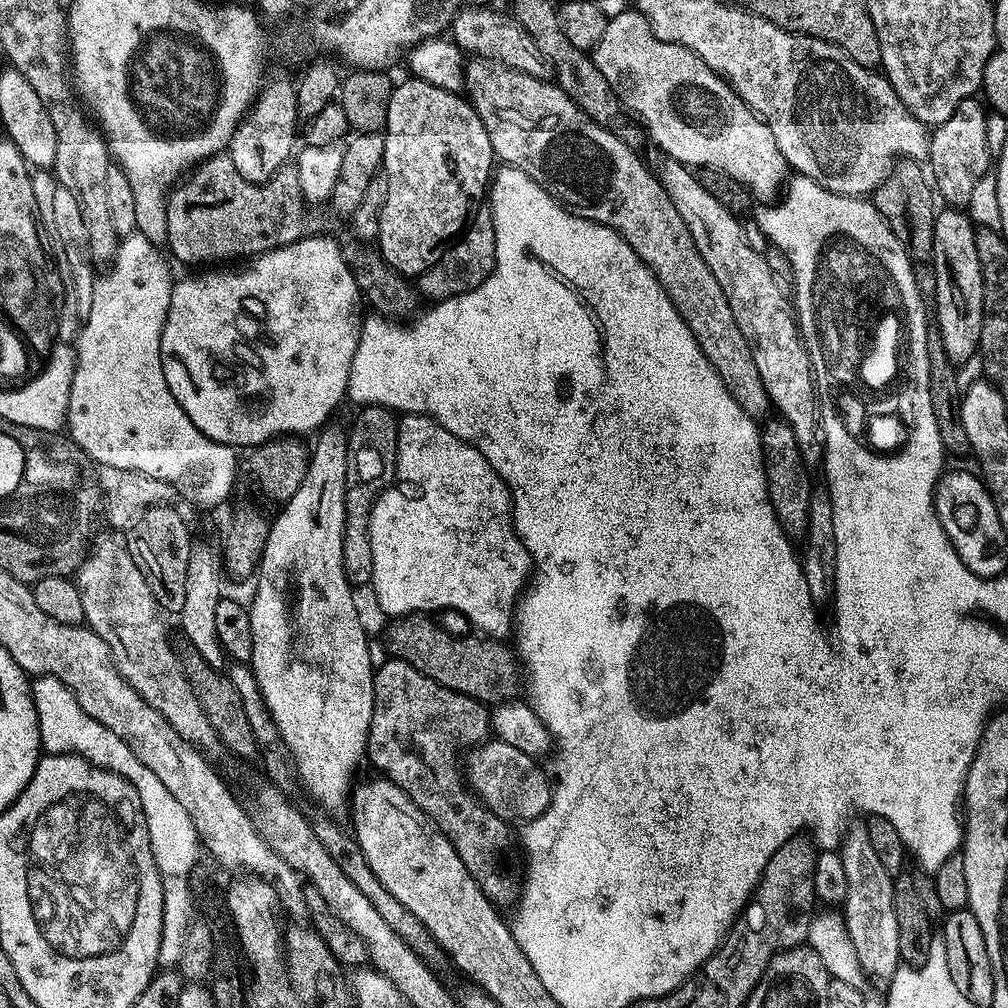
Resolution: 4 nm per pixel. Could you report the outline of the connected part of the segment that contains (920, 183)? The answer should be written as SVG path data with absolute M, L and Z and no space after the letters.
M916 162L897 164L896 171L876 187L874 203L882 218L889 224L890 230L904 244L907 255L911 258L913 256L916 262L931 261L938 200L925 169Z

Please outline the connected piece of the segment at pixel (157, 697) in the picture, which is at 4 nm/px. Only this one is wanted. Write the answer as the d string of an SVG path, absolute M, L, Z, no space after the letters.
M100 544L85 555L74 572L78 594L82 594L84 624L91 628L106 646L122 678L140 697L179 734L186 743L209 761L216 762L222 753L218 734L210 726L210 718L202 710L192 683L188 681L185 661L180 660L172 640L168 637L165 617L147 584L147 576L132 561L127 547Z

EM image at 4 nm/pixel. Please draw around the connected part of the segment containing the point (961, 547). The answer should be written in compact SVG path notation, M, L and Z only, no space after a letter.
M945 471L940 477L936 488L936 513L952 539L952 545L962 562L976 576L996 578L1004 568L1004 552L1000 548L988 548L988 520L990 524L990 508L987 503L972 508L969 512L960 512L960 488L980 488L982 481L975 471L951 472Z

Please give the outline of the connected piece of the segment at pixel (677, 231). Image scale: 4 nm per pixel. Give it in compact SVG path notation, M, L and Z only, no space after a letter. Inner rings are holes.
M472 58L469 61L462 68L463 91L482 126L486 126L493 157L509 168L522 170L533 184L539 184L557 205L563 206L581 222L604 224L613 232L620 233L625 242L640 255L642 262L655 272L656 279L674 302L678 314L690 326L702 354L706 354L710 366L714 366L726 390L730 390L734 402L738 402L748 416L765 417L767 410L770 410L770 401L766 386L758 374L758 366L754 366L752 345L742 334L730 310L728 295L722 286L718 286L718 278L714 278L710 266L706 266L700 256L686 222L682 222L682 214L678 214L674 202L670 202L655 171L651 167L647 168L614 133L607 132L609 129L605 125L591 120L562 91L559 84L508 68L497 60Z

